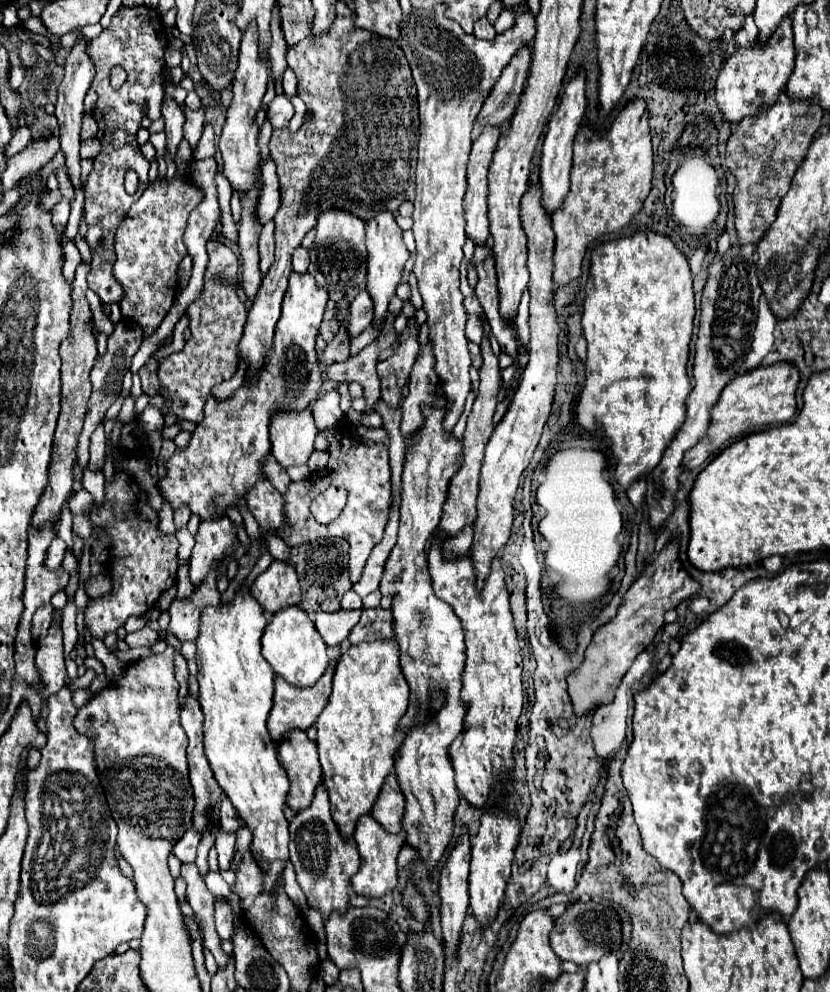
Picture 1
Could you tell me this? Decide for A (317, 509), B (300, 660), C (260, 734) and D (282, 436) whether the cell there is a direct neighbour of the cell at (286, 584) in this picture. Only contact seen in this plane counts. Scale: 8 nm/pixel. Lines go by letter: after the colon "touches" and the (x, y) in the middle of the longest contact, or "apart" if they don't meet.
A: apart
B: touches (285, 608)
C: touches (255, 600)
D: apart

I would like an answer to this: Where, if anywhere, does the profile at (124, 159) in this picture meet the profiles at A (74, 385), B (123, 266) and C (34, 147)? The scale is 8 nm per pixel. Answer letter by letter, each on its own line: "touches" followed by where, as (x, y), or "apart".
A: touches (87, 275)
B: touches (114, 247)
C: apart

